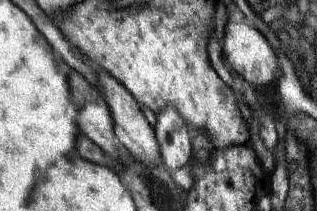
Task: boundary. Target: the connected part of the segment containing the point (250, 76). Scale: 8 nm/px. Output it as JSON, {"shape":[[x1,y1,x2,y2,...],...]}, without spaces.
{"shape":[[244,20,243,23,236,21,229,21,225,27,225,34,223,38,223,61,238,73,249,84,255,85,269,85,273,83,275,78,275,69,279,67,277,57,273,47,267,43,267,39,251,25,247,25]]}

